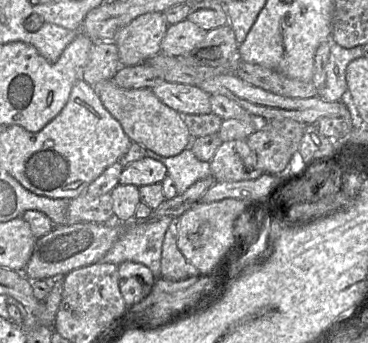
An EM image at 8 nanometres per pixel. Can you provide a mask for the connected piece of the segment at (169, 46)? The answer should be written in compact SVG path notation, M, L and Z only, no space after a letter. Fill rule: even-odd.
M185 19L168 25L161 41L161 52L171 56L188 56L203 41L207 31Z

